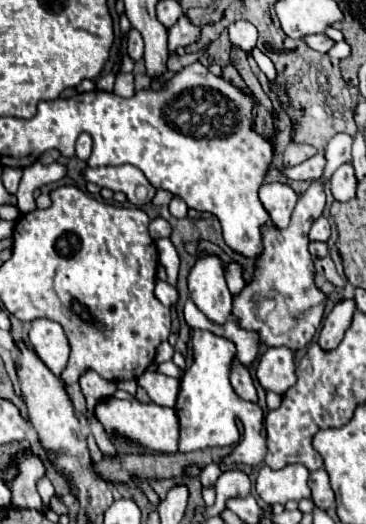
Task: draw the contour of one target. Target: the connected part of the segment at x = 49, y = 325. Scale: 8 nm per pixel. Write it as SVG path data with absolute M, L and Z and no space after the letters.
M35 319L29 331L29 343L33 345L39 359L59 375L69 359L69 341L63 327L51 319Z

